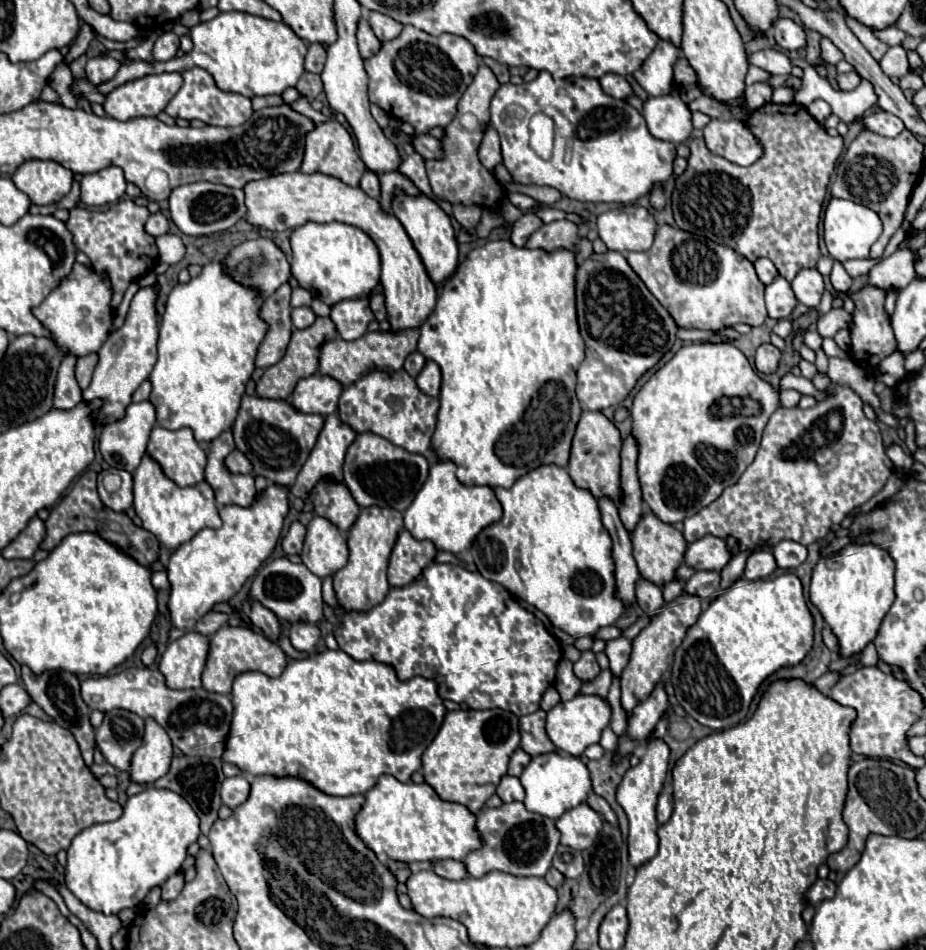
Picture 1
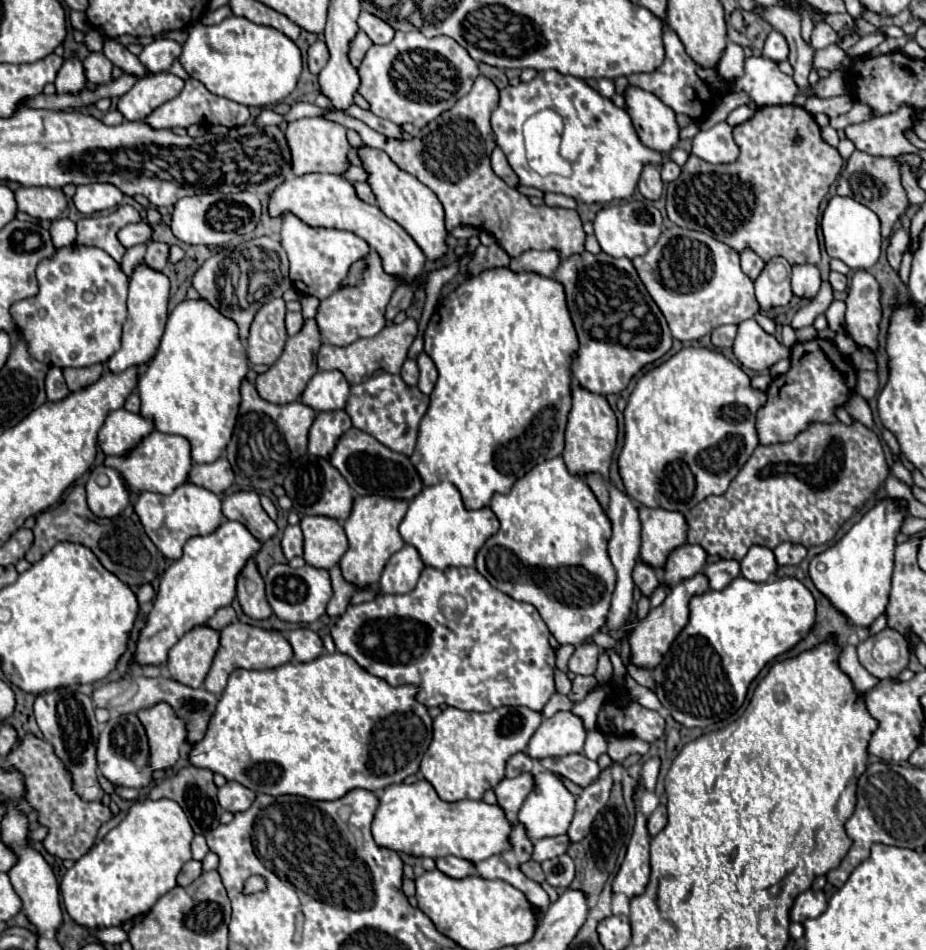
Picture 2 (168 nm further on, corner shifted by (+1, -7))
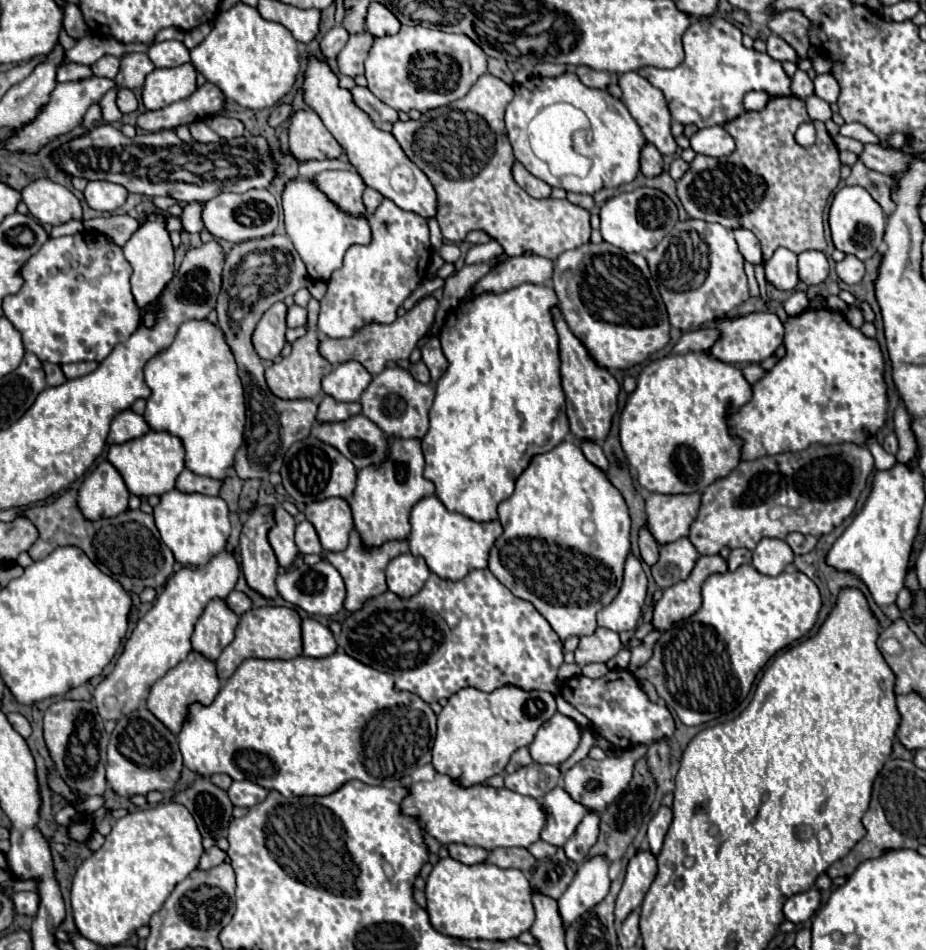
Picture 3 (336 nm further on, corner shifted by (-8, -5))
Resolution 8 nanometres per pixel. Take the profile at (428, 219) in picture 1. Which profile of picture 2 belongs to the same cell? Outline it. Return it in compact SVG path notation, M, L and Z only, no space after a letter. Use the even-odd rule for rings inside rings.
M363 145L363 147L357 149L357 155L361 159L361 167L367 173L367 183L369 183L369 187L373 189L373 193L377 197L379 209L389 219L395 219L415 239L415 243L421 247L421 251L429 259L441 257L447 251L447 245L445 245L447 229L445 229L443 205L439 203L437 195L427 185L419 183L419 179L415 179L407 171L399 169L385 151Z

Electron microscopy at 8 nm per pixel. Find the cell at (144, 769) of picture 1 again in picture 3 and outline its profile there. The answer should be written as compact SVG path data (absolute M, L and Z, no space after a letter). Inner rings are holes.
M190 653L182 663L178 663L176 667L172 667L162 679L158 679L148 695L148 709L150 713L162 721L174 735L180 733L184 721L188 719L190 713L190 705L200 703L200 705L210 705L216 697L216 693L220 691L220 679L216 677L216 669L214 663L208 661L206 657L200 657L200 653Z

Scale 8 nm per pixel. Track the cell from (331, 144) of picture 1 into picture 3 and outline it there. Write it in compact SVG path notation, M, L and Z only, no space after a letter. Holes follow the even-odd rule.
M296 111L292 115L288 141L292 155L300 163L338 159L344 153L342 145L332 133L328 133L326 125L314 111Z

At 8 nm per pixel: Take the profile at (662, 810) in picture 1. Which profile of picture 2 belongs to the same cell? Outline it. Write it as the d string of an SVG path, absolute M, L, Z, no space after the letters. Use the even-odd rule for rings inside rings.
M659 805L653 811L653 815L649 817L649 821L647 821L647 831L649 831L651 837L655 837L665 825L667 825L667 807L665 805Z

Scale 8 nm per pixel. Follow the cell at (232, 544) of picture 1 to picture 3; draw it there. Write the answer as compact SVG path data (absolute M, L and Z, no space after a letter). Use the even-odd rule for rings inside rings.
M220 551L204 567L182 567L166 583L164 593L154 601L154 607L138 621L130 639L126 641L124 653L118 657L114 671L96 687L94 703L104 719L118 719L134 711L142 701L148 699L150 687L172 667L176 667L188 653L194 623L202 615L204 607L212 599L226 599L240 577L240 563L236 553Z

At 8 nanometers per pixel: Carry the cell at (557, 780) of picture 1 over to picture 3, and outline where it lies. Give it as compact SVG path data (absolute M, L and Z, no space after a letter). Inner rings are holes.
M556 787L540 799L546 813L546 827L542 829L542 839L556 847L562 847L568 837L576 831L582 821L586 807L570 797L564 787Z

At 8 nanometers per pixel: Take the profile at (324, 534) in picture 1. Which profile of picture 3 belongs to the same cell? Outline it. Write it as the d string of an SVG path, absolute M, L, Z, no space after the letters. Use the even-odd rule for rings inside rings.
M330 497L328 501L306 505L306 519L314 525L324 551L340 553L346 549L354 525L350 505L344 499Z

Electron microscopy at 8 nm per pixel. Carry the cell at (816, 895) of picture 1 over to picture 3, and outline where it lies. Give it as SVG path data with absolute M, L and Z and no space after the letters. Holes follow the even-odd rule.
M808 889L804 893L792 895L784 903L784 915L792 923L804 923L804 921L812 919L812 915L816 913L816 909L820 907L820 901L822 901L822 897L820 897L818 889Z

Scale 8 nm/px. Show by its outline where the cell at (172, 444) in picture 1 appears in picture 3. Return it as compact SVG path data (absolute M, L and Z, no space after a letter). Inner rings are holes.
M150 431L138 439L126 441L122 445L110 445L108 461L120 471L128 491L136 497L164 495L174 489L178 475L184 471L184 445L180 437L166 431Z

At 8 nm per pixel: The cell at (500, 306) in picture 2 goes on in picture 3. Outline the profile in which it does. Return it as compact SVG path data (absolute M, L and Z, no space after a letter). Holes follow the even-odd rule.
M522 283L514 289L508 289L506 293L492 293L484 291L478 293L472 299L462 301L456 309L452 309L438 333L442 351L448 359L448 369L436 383L436 399L430 409L430 429L422 439L422 453L426 459L424 465L424 477L434 483L436 497L446 505L448 511L458 511L474 521L492 521L498 517L496 507L500 501L508 499L514 493L516 479L524 473L524 469L530 465L530 461L540 455L552 451L556 445L560 445L566 435L570 433L568 417L566 417L566 401L562 391L562 377L560 377L560 351L558 351L558 333L556 333L556 319L552 315L552 309L558 307L556 293L548 285L534 285L534 283Z

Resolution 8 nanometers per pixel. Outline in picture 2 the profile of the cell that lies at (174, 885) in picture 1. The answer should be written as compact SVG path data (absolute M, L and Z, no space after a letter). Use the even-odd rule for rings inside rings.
M191 859L191 861L187 861L185 865L183 865L183 869L181 869L181 873L179 873L179 877L177 877L177 883L179 885L189 885L191 881L195 881L199 875L201 875L201 861L195 861L195 859Z

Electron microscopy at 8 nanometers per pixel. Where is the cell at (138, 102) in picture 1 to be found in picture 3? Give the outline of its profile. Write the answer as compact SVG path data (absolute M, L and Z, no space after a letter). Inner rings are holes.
M192 63L172 69L154 69L144 81L142 105L146 109L162 109L174 101L186 99L196 87L196 69Z

